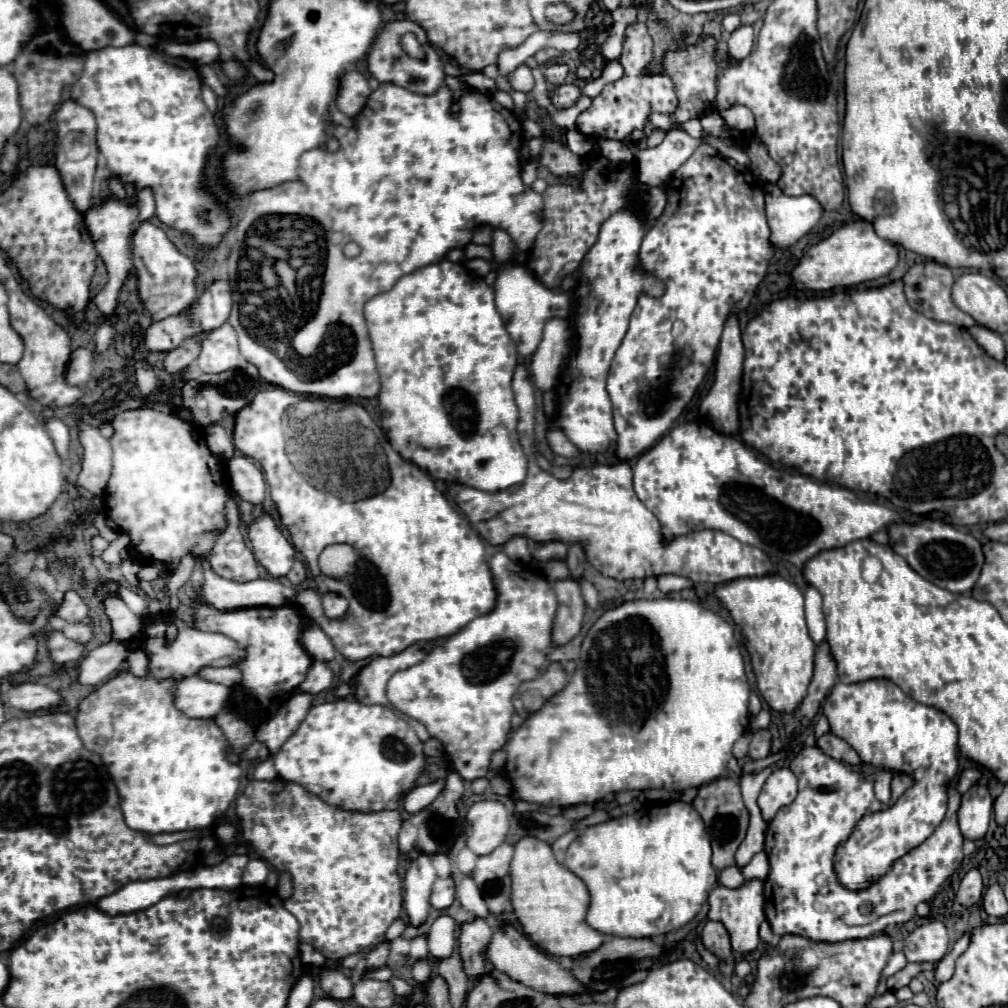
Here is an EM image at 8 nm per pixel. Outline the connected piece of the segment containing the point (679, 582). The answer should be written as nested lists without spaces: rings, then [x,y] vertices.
[[[660,576],[658,578],[658,590],[664,592],[664,594],[670,594],[670,592],[680,592],[684,588],[690,588],[692,586],[692,580],[688,578],[682,578],[682,576]]]

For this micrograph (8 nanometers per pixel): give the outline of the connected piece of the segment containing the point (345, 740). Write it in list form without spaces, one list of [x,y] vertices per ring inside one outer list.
[[[342,698],[310,708],[300,728],[274,754],[274,768],[285,782],[300,784],[332,806],[360,812],[394,810],[398,808],[400,798],[414,786],[416,778],[424,770],[424,754],[422,742],[418,740],[414,728],[404,718],[394,716],[392,708],[366,706],[358,700]]]

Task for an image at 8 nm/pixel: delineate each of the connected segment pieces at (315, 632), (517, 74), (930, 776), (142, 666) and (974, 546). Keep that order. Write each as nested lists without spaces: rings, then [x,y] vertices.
[[[314,622],[308,624],[308,628],[304,628],[302,632],[302,644],[306,648],[306,652],[314,658],[314,660],[332,660],[334,658],[334,648],[332,642],[328,640],[328,636],[322,632],[322,628]]]
[[[518,66],[514,72],[508,74],[508,82],[512,84],[514,90],[520,90],[520,92],[530,92],[534,88],[534,76],[532,76],[532,70],[528,66]]]
[[[872,678],[856,684],[834,684],[822,706],[822,712],[830,722],[830,732],[846,740],[858,752],[862,762],[878,764],[878,768],[884,770],[908,772],[914,778],[914,784],[898,798],[892,808],[866,814],[862,820],[858,820],[848,840],[836,848],[834,872],[838,882],[848,890],[866,890],[886,876],[896,860],[924,844],[924,840],[930,838],[942,824],[948,810],[948,784],[958,776],[958,728],[948,714],[934,706],[912,700],[892,680],[886,678]]]
[[[132,650],[130,656],[128,656],[128,670],[138,676],[138,678],[144,678],[146,676],[146,656],[144,652],[140,650]]]
[[[928,518],[916,526],[900,524],[900,528],[888,528],[888,534],[892,538],[894,552],[904,556],[910,568],[920,572],[920,576],[924,576],[932,584],[948,588],[950,592],[956,594],[970,592],[974,588],[980,570],[984,566],[982,544],[974,536],[960,532],[942,520],[928,520]]]

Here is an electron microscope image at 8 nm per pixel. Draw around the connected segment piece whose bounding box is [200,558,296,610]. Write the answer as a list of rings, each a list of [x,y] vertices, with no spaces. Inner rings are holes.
[[[200,558],[204,570],[204,598],[218,610],[236,610],[236,608],[250,608],[250,606],[280,606],[280,604],[296,604],[296,590],[292,586],[284,586],[278,580],[252,580],[246,584],[238,584],[232,580],[220,578],[206,558]]]

